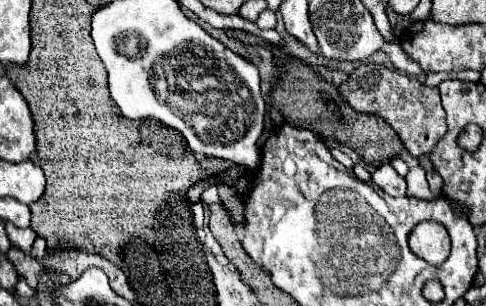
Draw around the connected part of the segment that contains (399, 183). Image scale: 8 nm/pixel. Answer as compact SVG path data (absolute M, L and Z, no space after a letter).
M381 164L381 166L373 168L371 182L375 186L379 186L389 196L403 196L405 194L405 188L407 188L405 180L389 164Z

